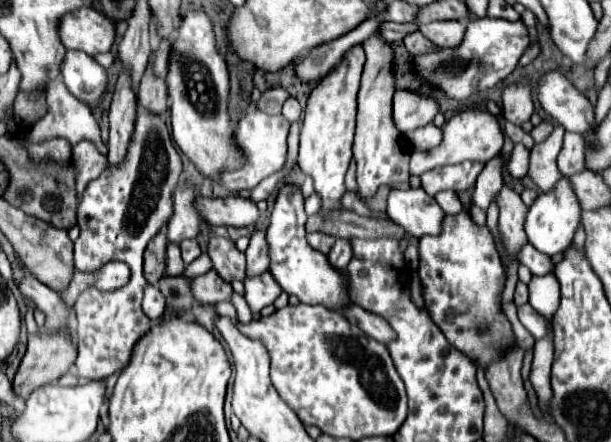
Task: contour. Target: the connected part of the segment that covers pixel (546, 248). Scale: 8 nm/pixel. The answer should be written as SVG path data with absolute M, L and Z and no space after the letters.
M562 175L562 179L548 193L540 193L534 205L530 207L528 217L526 217L528 243L546 255L556 255L556 253L566 251L572 243L576 227L580 225L580 211L582 211L580 201L572 189L570 179Z

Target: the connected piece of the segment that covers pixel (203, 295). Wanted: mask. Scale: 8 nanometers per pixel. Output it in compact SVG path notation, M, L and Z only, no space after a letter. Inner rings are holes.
M212 269L206 275L200 275L192 281L192 293L198 303L202 305L214 305L220 301L230 301L232 297L232 285Z

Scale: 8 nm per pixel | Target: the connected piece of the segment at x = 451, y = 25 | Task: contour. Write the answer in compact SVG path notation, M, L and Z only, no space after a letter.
M434 21L420 25L420 31L438 47L458 47L458 43L464 39L466 25L460 21Z

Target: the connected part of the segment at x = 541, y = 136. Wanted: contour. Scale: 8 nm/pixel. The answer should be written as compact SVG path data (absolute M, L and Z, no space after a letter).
M544 119L538 127L534 127L534 129L532 129L532 137L534 137L534 141L536 141L536 143L540 143L540 141L544 141L552 131L554 131L554 125L552 125L550 121L546 121L546 119Z

